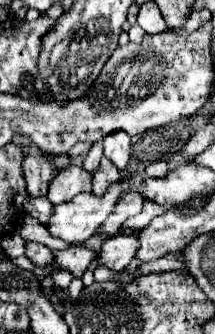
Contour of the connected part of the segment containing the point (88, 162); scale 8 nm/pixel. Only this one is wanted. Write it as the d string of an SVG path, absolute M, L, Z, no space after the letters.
M94 142L82 166L84 166L86 170L94 170L94 168L98 166L98 162L100 162L100 158L102 158L102 142Z

